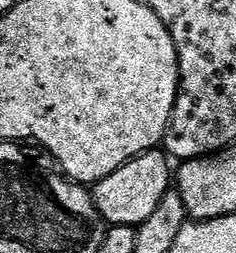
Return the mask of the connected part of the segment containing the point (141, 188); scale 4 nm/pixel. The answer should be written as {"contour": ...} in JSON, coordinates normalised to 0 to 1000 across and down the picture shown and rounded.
{"contour":[[[682,593],[610,601],[538,636],[504,672],[390,731],[394,818],[415,858],[432,854],[462,893],[576,893],[597,885],[682,810],[682,787],[725,743],[725,664],[703,605]]]}

